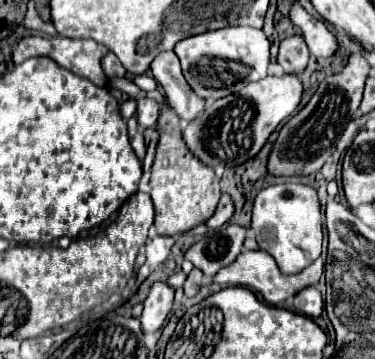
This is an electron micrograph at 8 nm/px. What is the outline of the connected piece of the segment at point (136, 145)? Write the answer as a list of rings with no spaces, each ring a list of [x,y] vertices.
[[[135,117],[129,119],[129,139],[131,139],[131,147],[133,147],[133,151],[137,153],[137,157],[143,159],[143,157],[145,157],[145,141],[143,141],[143,135],[141,135],[141,133],[137,131],[137,127],[133,127],[133,125],[137,125]]]

